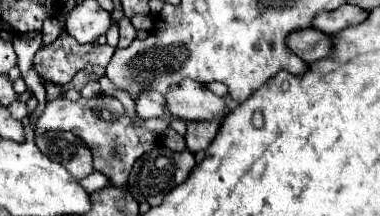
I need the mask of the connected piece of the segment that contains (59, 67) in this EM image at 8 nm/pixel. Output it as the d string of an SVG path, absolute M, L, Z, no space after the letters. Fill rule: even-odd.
M61 33L53 43L43 45L33 59L33 67L39 75L59 85L69 83L77 71L89 65L105 67L113 55L109 45L79 45L69 33Z

